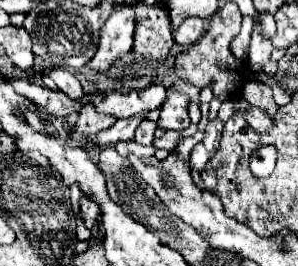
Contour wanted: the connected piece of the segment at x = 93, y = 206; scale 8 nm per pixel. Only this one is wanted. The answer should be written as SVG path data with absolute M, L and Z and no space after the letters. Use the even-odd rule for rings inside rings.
M87 195L81 197L81 213L83 213L83 217L85 217L85 225L87 225L89 229L93 229L93 227L97 225L99 215L101 215L99 205L97 205L91 197L87 197Z

